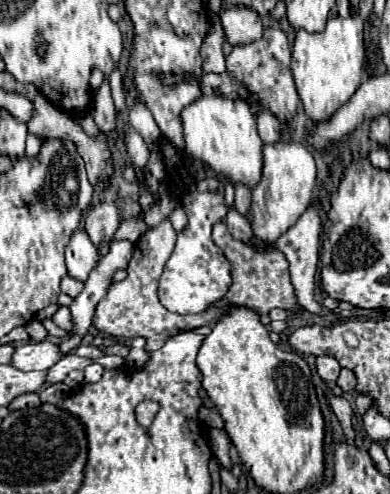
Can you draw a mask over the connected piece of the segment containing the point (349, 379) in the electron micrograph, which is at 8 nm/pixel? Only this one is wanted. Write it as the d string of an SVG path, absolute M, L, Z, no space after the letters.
M341 369L341 375L339 375L339 379L337 379L337 385L347 393L347 391L353 391L353 389L355 389L357 379L355 379L355 375L353 375L349 369Z

